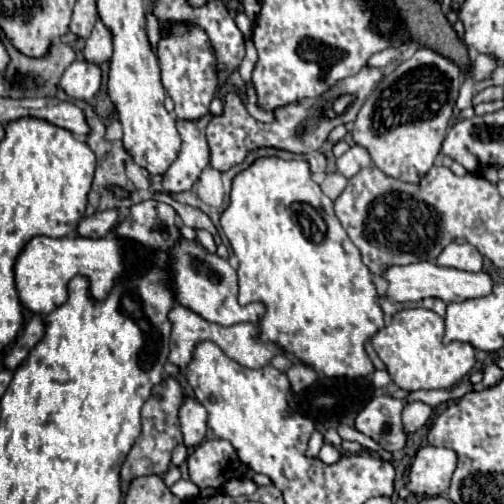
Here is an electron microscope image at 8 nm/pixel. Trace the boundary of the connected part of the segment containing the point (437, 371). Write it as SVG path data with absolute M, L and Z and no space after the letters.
M408 308L402 310L394 316L390 326L384 326L382 330L378 330L372 336L372 346L376 350L376 354L380 356L380 360L384 362L392 382L408 392L414 390L448 390L452 386L456 386L474 366L476 362L476 350L470 344L442 344L442 334L444 334L444 320L426 308Z

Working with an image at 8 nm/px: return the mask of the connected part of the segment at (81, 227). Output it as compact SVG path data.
M104 210L96 212L90 218L82 218L78 224L78 234L88 236L88 238L104 238L112 234L112 230L120 224L120 212L114 210Z

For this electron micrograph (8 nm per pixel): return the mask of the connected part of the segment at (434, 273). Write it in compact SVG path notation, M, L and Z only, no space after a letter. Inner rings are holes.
M420 262L420 264L408 264L408 266L396 266L388 268L384 272L384 278L388 280L388 292L386 298L392 302L420 302L424 298L440 298L446 304L448 302L462 302L470 298L488 296L494 288L494 280L488 272L464 272L456 268L442 268L432 262Z

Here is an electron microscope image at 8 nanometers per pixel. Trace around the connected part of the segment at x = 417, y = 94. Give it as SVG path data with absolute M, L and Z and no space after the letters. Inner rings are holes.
M418 48L412 58L384 76L364 100L352 128L354 142L370 152L374 166L384 174L408 182L420 180L440 152L452 118L452 98L456 104L462 82L464 76L454 62L430 48Z

